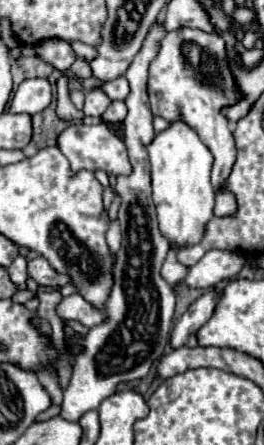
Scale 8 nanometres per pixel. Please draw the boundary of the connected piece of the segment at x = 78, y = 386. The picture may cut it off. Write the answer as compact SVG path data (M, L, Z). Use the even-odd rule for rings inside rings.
M153 22L141 50L137 52L133 64L125 72L131 92L125 98L127 104L127 118L123 120L123 142L127 146L129 162L133 166L129 176L117 176L115 190L121 196L119 208L119 222L123 230L121 248L117 252L117 262L113 266L113 290L111 298L107 300L107 318L93 326L85 336L77 336L75 346L81 350L75 354L75 366L71 384L63 394L63 404L59 416L69 422L79 422L79 418L89 412L97 410L99 404L109 398L115 388L123 382L141 380L149 374L151 366L161 360L165 354L165 346L169 340L169 330L175 312L175 296L171 286L161 278L159 270L167 256L169 244L159 234L157 218L155 218L155 204L151 200L151 164L147 158L147 146L151 144L153 132L153 114L147 106L147 78L149 78L149 64L159 52L159 44L165 36L161 24Z

